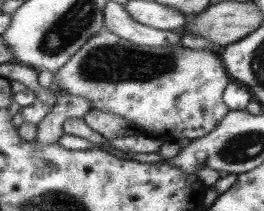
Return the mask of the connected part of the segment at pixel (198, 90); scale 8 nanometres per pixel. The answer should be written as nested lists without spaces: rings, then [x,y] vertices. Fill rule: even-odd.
[[[103,26],[52,74],[51,84],[58,84],[68,95],[86,98],[90,110],[110,112],[133,122],[137,135],[170,143],[182,138],[202,138],[219,124],[228,111],[222,101],[222,92],[230,82],[231,78],[224,70],[218,49],[189,49],[180,43],[172,47],[139,46],[116,37]]]

